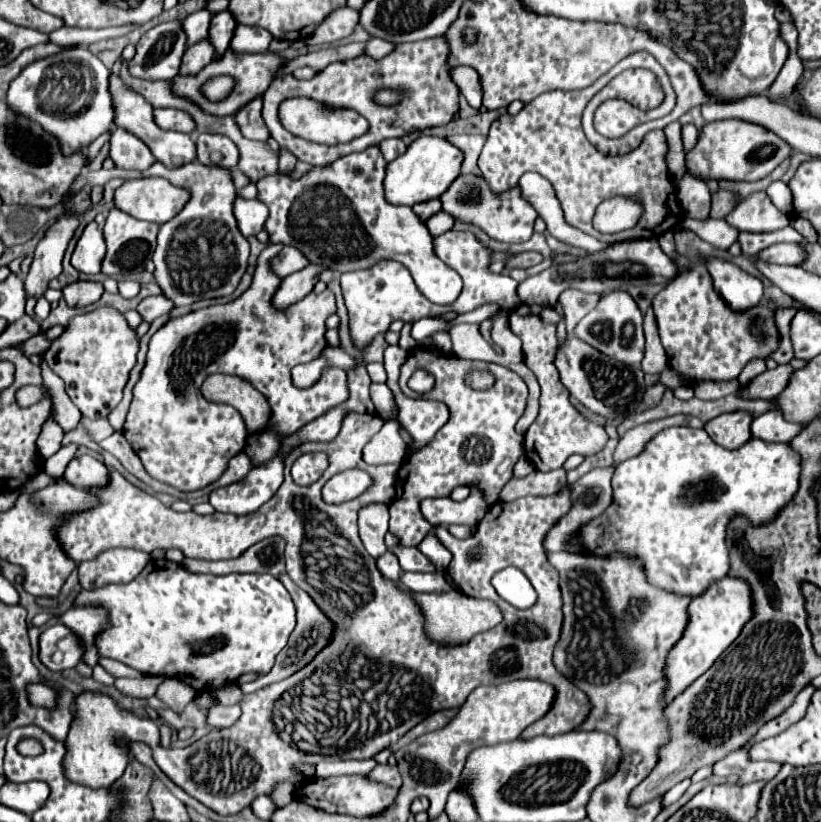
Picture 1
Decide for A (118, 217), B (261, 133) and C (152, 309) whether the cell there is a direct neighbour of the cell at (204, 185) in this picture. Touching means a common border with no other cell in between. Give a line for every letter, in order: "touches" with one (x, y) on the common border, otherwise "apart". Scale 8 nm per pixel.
A: touches (155, 242)
B: apart
C: touches (169, 298)

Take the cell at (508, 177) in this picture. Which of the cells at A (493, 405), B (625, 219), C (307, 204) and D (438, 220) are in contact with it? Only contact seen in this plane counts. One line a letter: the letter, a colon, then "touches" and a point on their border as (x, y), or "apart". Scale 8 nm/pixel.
A: apart
B: touches (621, 230)
C: apart
D: apart

